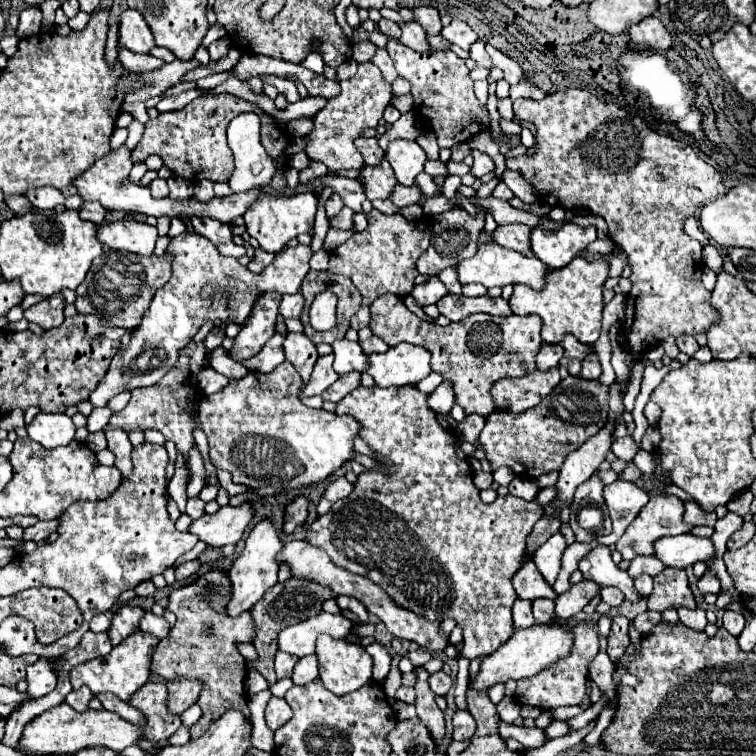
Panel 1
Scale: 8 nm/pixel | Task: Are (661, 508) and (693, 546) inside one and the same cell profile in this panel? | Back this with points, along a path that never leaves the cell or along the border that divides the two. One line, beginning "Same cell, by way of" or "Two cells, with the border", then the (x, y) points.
Two cells, with the border (653, 556), (653, 544), (655, 540), (658, 540), (660, 537), (665, 536), (689, 534)

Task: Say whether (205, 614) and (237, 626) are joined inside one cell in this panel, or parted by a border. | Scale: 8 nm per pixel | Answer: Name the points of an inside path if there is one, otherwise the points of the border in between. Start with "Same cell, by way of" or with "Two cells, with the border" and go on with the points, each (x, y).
Same cell, by way of (236, 630)

